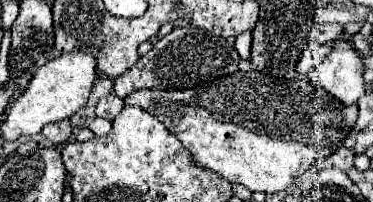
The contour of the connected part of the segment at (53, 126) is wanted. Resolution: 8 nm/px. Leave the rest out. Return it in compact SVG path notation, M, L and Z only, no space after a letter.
M64 119L64 121L60 121L60 123L50 123L50 125L46 125L44 129L42 129L42 135L46 137L46 139L50 139L52 143L68 143L70 141L70 137L72 137L72 129L70 129L70 121L68 119Z

